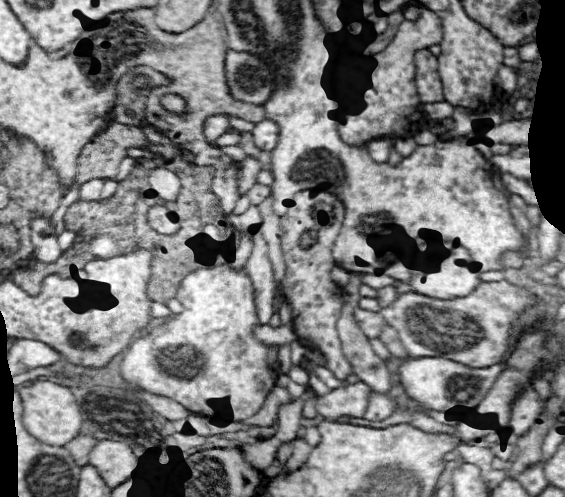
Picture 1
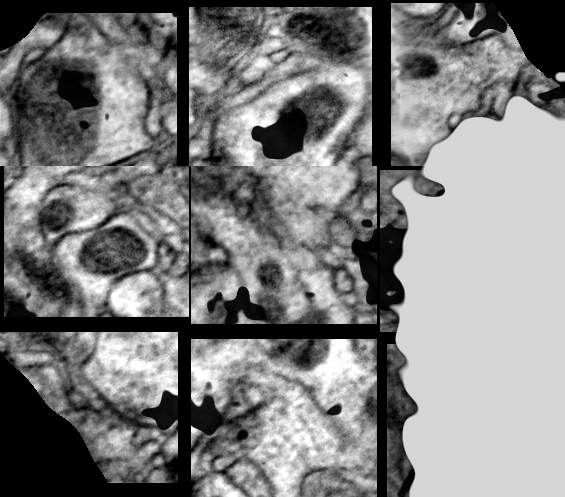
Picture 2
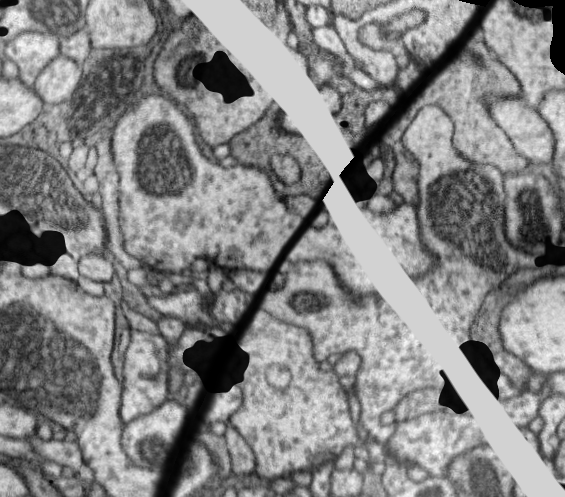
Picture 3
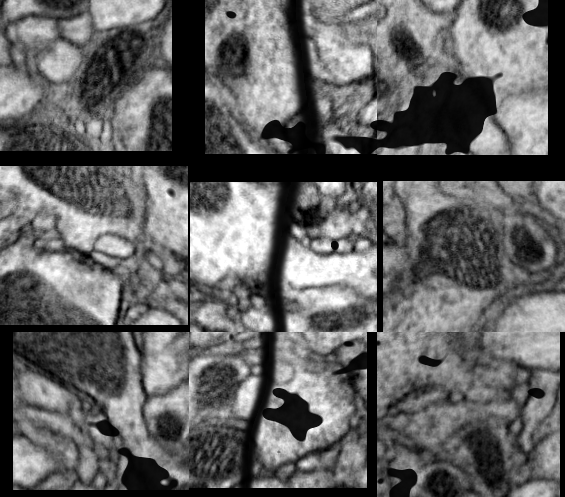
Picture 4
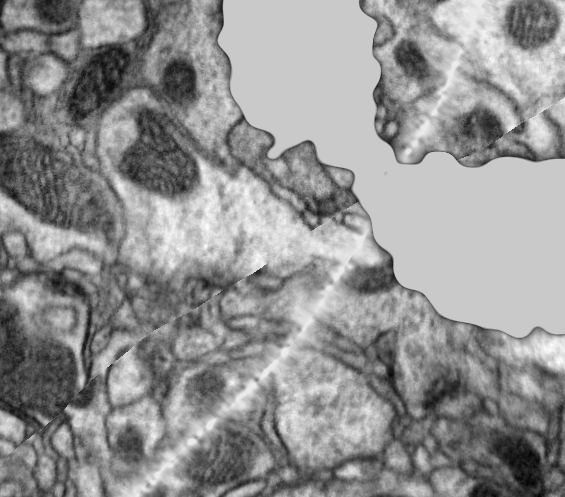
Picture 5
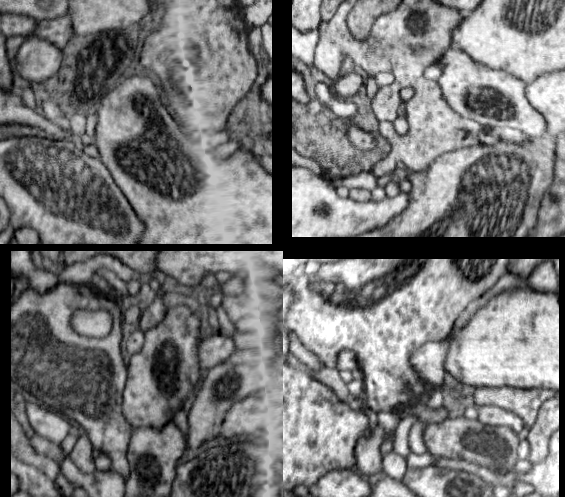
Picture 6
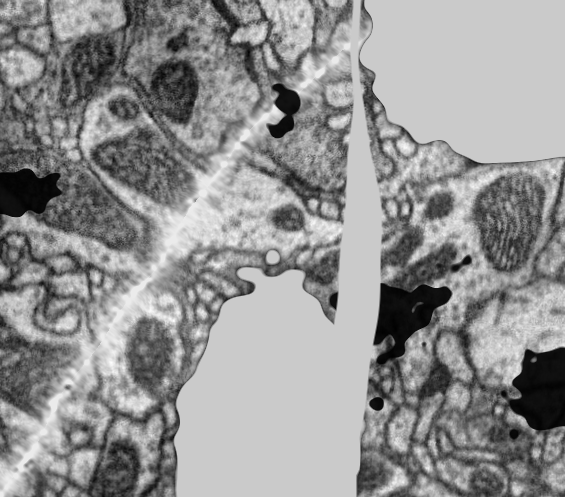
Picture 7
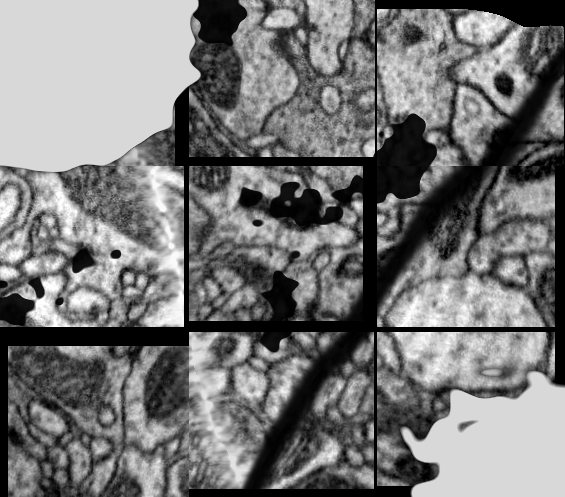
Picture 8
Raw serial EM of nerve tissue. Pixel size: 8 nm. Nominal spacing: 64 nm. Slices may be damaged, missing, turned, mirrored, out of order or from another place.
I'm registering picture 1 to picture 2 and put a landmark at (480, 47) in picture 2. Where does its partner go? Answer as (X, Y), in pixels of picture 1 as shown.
(20, 329)

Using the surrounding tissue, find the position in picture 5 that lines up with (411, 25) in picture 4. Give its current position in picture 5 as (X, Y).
(421, 47)

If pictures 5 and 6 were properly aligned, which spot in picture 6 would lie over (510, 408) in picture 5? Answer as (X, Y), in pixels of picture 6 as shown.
(485, 410)

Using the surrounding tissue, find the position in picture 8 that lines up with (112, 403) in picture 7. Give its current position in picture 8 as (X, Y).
(126, 424)

